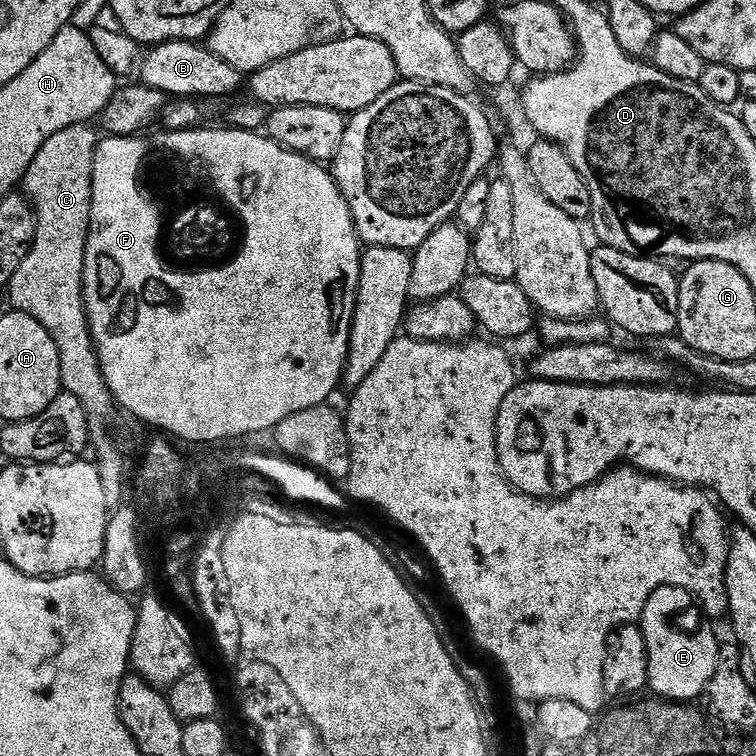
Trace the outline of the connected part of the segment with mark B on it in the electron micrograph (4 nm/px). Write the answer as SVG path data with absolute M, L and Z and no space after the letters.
M167 40L164 44L151 45L145 52L148 53L145 56L143 53L138 64L139 83L163 92L165 97L218 100L222 96L232 96L242 88L242 73L234 66L222 62L222 58L218 58L218 54L211 52L203 43Z

